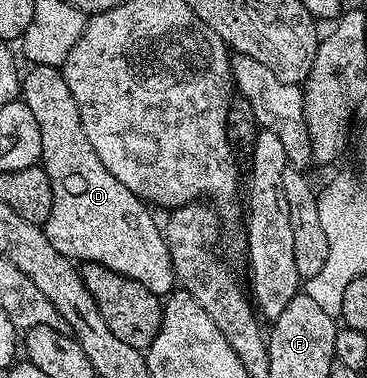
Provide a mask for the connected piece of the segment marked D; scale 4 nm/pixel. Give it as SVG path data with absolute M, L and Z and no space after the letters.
M31 65L29 69L30 71L27 74L25 71L20 78L20 98L21 101L26 103L26 107L30 109L32 116L36 116L36 124L40 124L40 144L42 145L40 165L45 170L48 180L52 184L52 212L48 216L48 220L44 223L48 240L52 240L52 248L56 248L56 252L60 252L64 257L77 260L79 263L99 262L100 264L104 264L104 268L112 268L112 272L116 272L120 276L128 276L132 280L144 284L144 288L148 288L148 292L159 296L169 295L175 289L176 279L174 277L174 269L172 268L172 256L170 255L170 249L166 243L166 236L159 219L157 222L150 215L151 207L143 199L133 194L128 188L124 188L124 184L120 184L120 180L116 180L116 176L112 176L112 172L108 172L108 168L104 168L104 164L100 164L100 156L96 156L96 148L92 148L92 144L88 144L88 136L80 124L80 108L72 96L72 88L68 88L68 84L64 80L61 69L56 66L36 65Z

